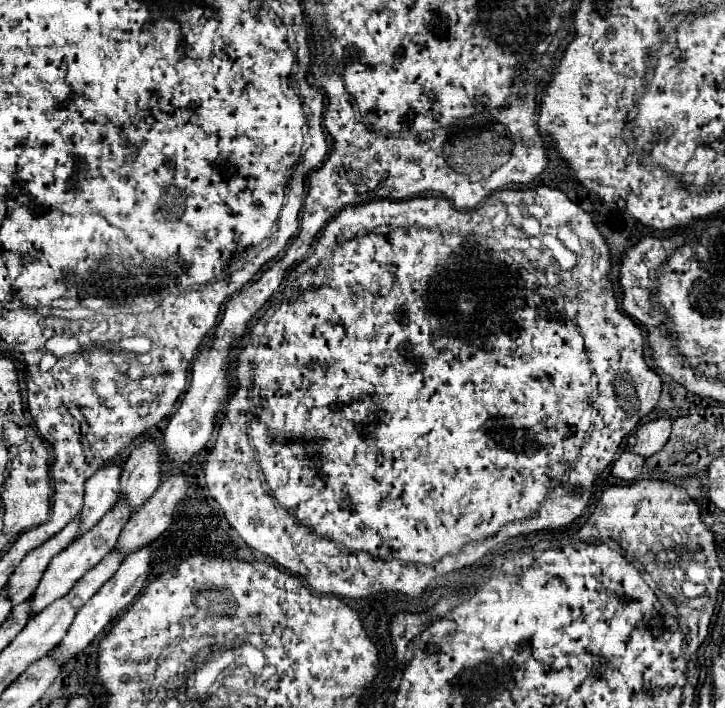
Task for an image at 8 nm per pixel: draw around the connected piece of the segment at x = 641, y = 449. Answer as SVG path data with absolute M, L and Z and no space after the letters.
M657 418L647 424L639 424L635 432L629 436L627 448L643 458L653 456L667 444L671 434L671 424L673 422L669 418Z

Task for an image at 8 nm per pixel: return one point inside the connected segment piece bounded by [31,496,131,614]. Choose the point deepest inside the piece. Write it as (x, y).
(67, 567)

